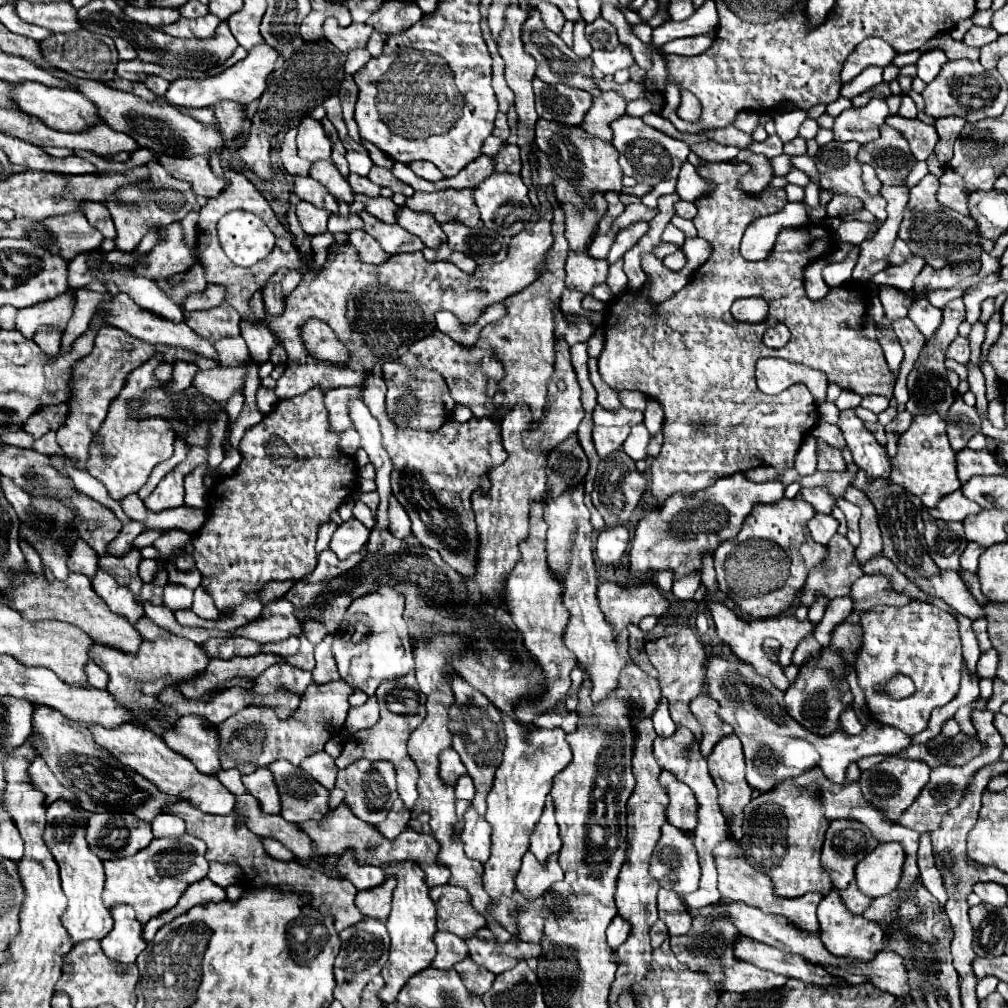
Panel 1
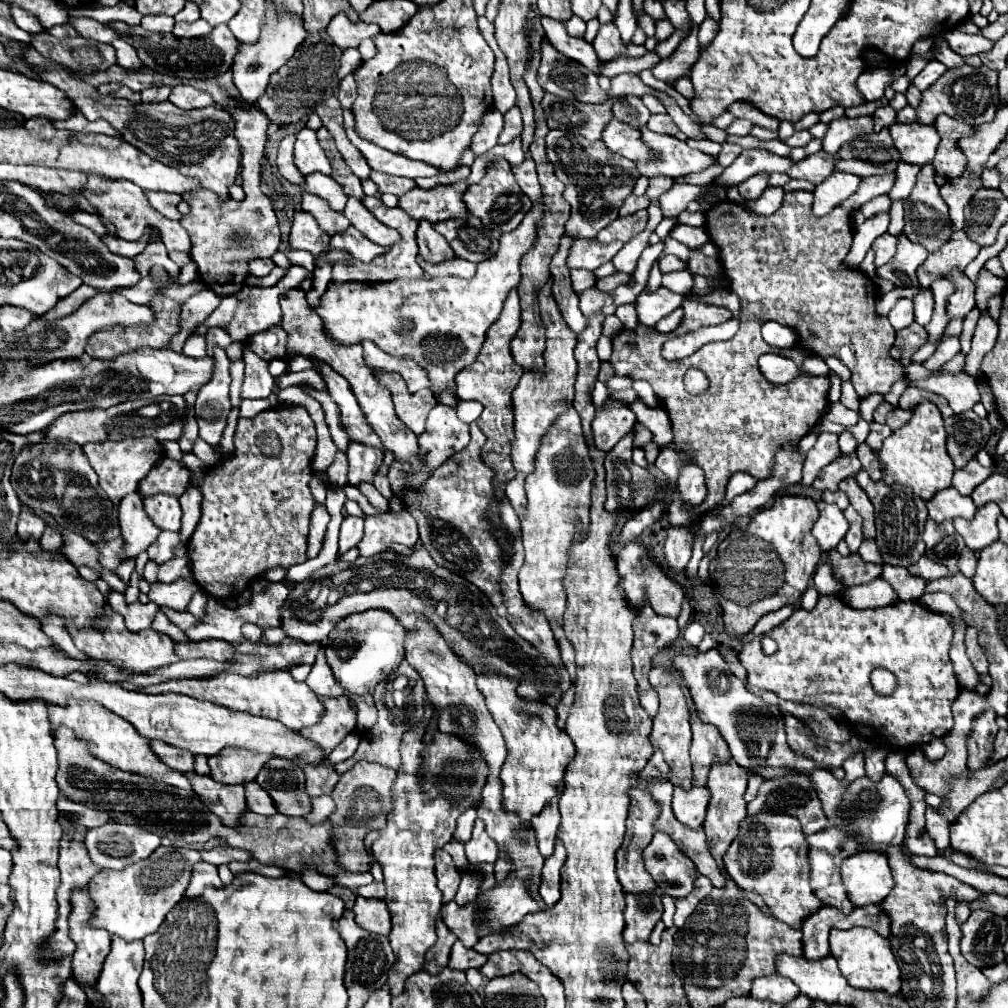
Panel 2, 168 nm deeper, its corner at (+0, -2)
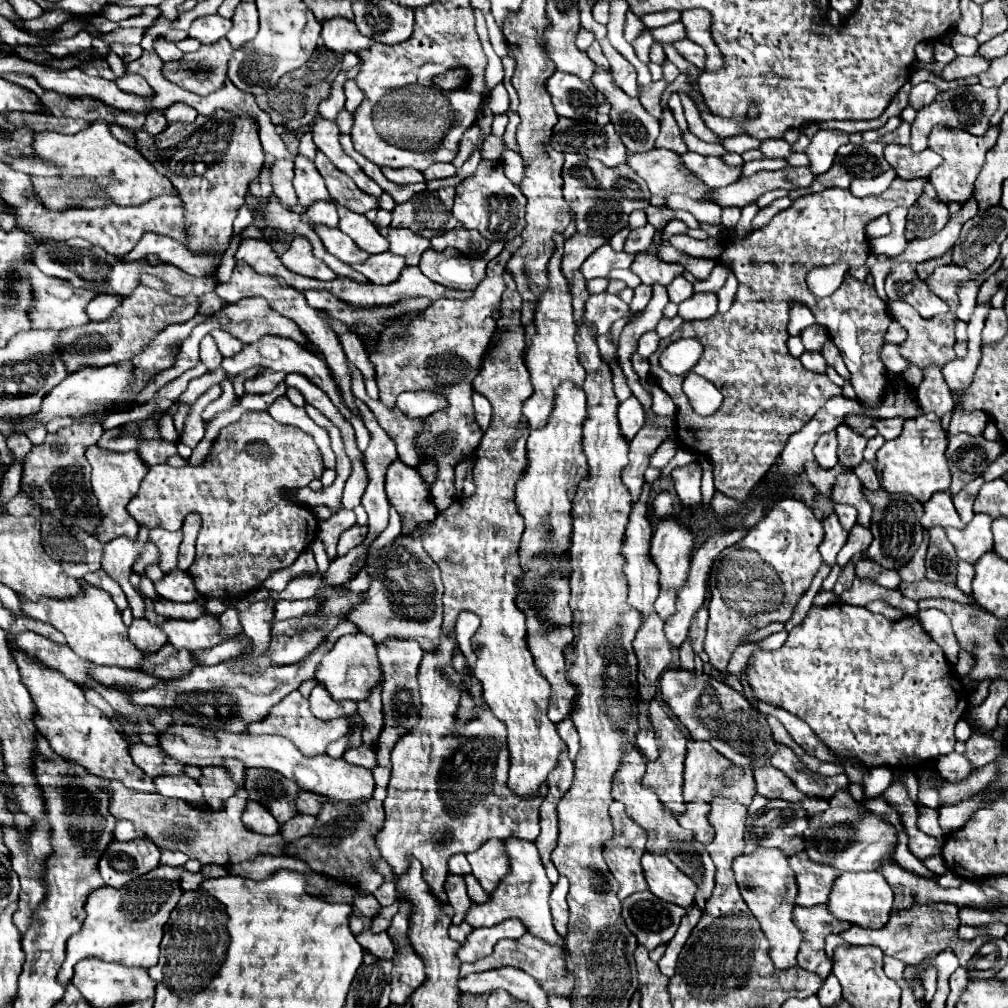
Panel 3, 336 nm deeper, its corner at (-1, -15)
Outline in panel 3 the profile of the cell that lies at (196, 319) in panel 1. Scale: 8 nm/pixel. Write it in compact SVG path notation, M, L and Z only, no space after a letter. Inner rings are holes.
M137 286L129 296L123 298L121 306L108 320L91 321L83 326L63 330L59 336L59 356L69 374L81 368L103 368L109 364L119 364L123 360L131 360L131 356L147 346L165 326L191 320L197 314L197 308L199 302L195 296L177 298L161 290Z

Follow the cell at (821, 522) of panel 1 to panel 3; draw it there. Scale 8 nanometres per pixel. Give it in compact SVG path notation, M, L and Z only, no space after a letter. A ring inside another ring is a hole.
M831 514L831 516L827 516L823 520L823 528L825 528L825 536L823 536L823 542L819 546L819 552L821 552L823 560L825 560L825 564L833 566L835 558L837 558L837 552L847 542L847 532L841 528L835 514Z

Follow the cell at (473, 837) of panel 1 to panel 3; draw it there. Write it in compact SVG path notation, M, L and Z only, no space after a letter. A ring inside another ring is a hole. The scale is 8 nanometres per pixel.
M491 838L477 852L467 854L473 868L473 876L481 882L487 892L495 892L501 880L509 874L509 856L503 840Z

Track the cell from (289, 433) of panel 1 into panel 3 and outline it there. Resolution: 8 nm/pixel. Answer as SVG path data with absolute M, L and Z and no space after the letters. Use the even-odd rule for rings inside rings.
M263 410L263 412L245 412L235 424L229 424L229 426L225 426L225 428L219 432L217 440L215 440L213 446L211 446L211 454L205 458L205 462L203 462L201 466L193 466L193 468L171 468L171 466L167 466L167 464L151 466L149 472L147 472L147 476L143 478L143 484L141 484L137 496L129 502L127 510L131 512L131 516L135 516L135 520L137 520L139 524L145 524L149 529L163 528L171 532L177 531L182 527L182 521L184 521L189 512L197 512L197 514L203 518L203 526L201 526L199 538L197 538L197 556L195 556L195 562L191 564L191 568L189 568L187 572L189 572L189 576L193 578L195 588L197 588L197 592L199 592L201 596L205 596L205 598L223 598L223 600L229 600L227 604L231 604L231 602L237 602L237 600L233 600L233 598L241 598L241 596L245 596L245 592L251 592L253 588L261 586L261 582L269 576L271 570L291 566L291 564L297 560L297 556L317 538L317 526L319 526L317 518L313 516L311 510L307 510L307 508L303 508L303 506L299 506L299 504L293 502L291 490L301 488L301 486L307 486L311 480L321 478L323 472L325 472L325 466L323 466L321 452L319 452L315 440L313 440L309 434L301 432L299 428L293 428L293 426L285 426L285 424L275 422L275 420L269 416L267 410Z

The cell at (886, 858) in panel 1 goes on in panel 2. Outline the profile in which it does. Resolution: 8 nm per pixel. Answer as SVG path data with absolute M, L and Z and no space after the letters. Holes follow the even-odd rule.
M860 851L842 863L842 883L850 895L850 901L864 907L882 903L894 887L894 877L886 855L876 851Z

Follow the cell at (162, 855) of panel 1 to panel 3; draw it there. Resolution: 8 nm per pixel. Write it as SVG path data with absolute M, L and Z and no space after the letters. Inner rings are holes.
M159 866L145 876L131 880L123 888L103 886L91 892L85 904L87 918L83 928L67 940L67 958L59 970L59 982L67 986L73 980L75 964L83 958L101 958L105 962L117 962L123 966L155 966L159 960L163 926L183 894L183 890L179 890L179 876L183 872L185 868Z

